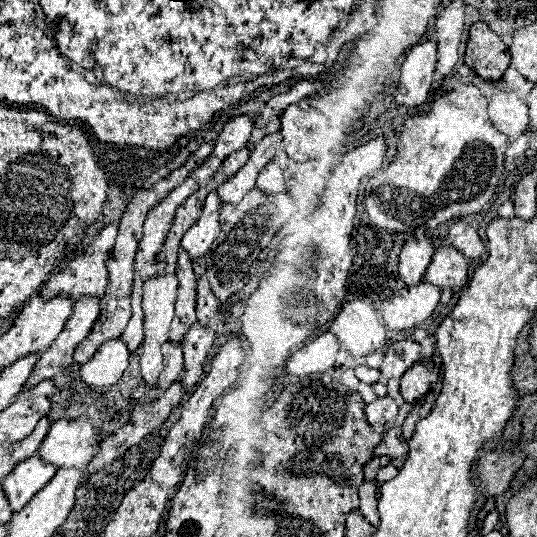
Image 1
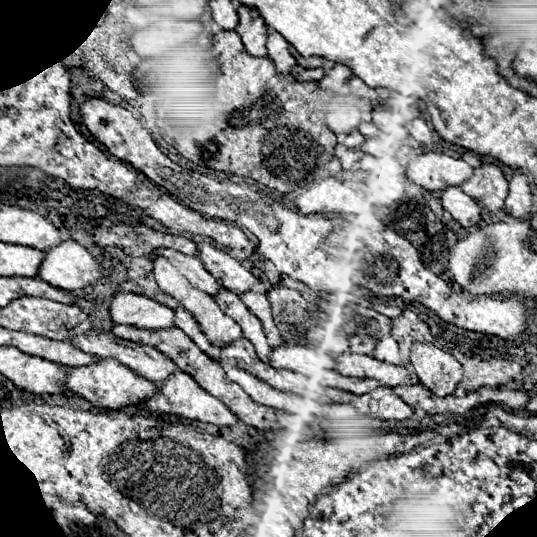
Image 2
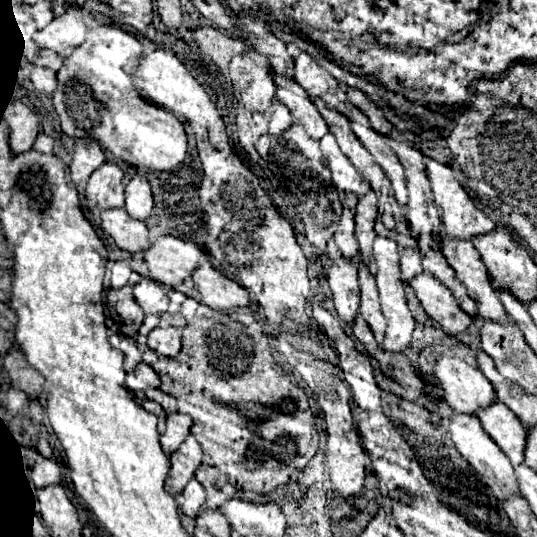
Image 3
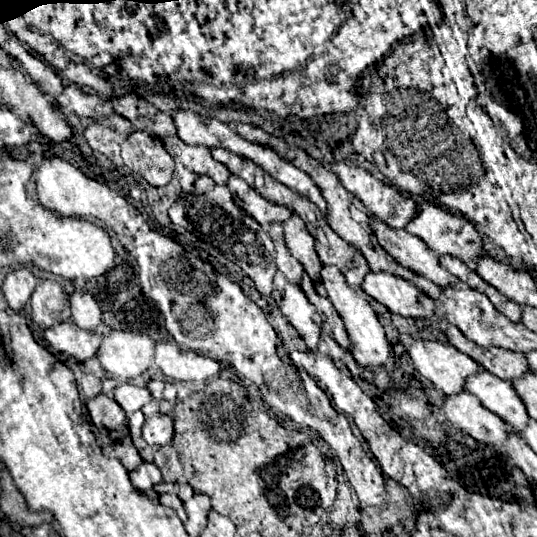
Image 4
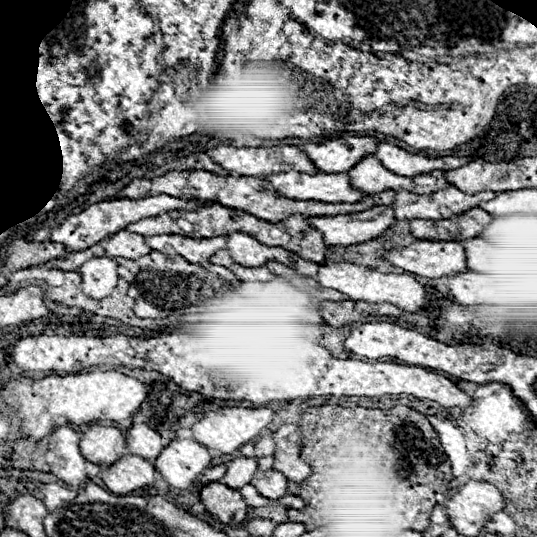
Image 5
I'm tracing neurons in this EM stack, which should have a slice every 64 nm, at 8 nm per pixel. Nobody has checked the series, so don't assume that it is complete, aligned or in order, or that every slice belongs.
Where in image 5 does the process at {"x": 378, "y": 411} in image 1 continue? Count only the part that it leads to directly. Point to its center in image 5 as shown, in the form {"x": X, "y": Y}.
{"x": 274, "y": 484}

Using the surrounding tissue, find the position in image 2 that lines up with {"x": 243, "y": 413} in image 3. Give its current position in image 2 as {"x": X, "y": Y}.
{"x": 237, "y": 112}

